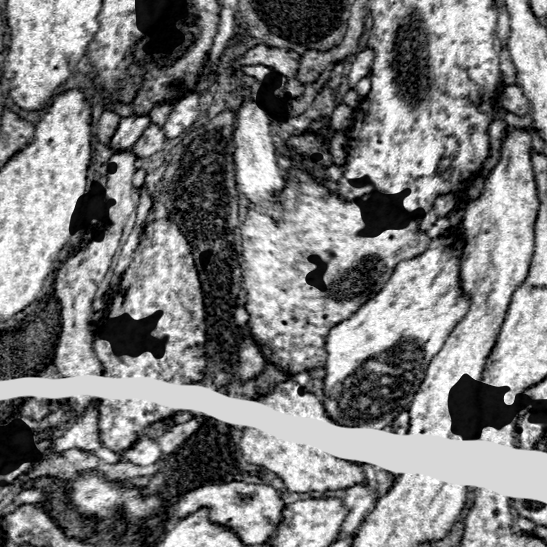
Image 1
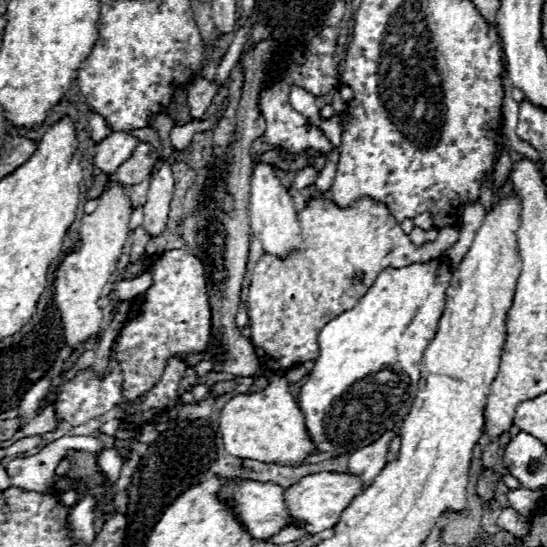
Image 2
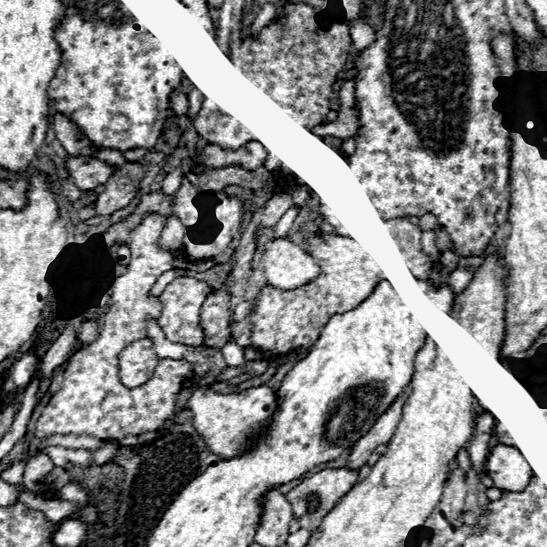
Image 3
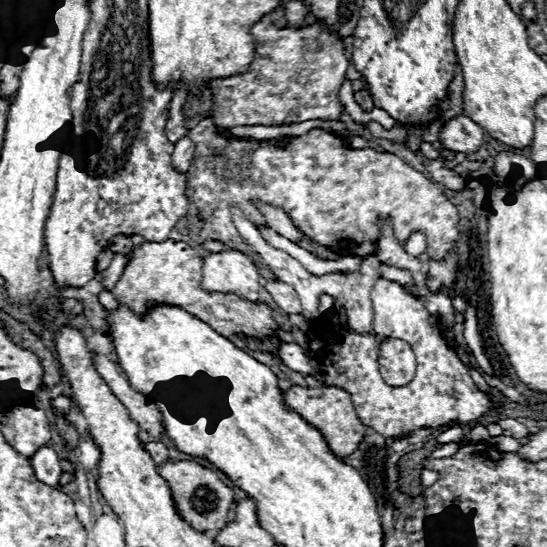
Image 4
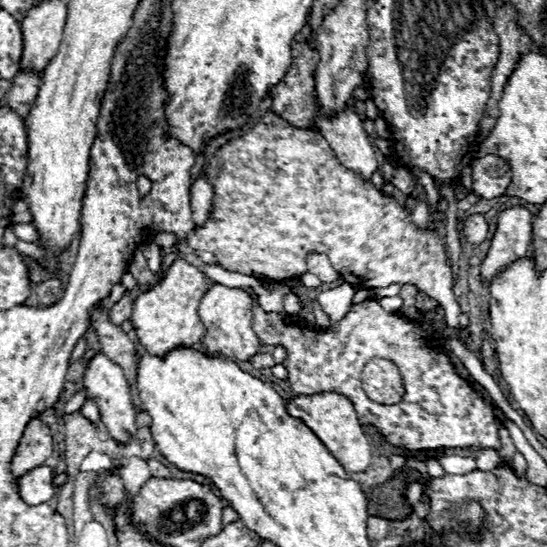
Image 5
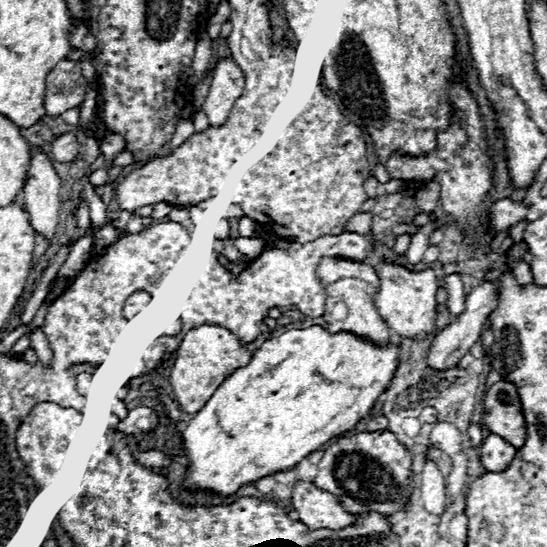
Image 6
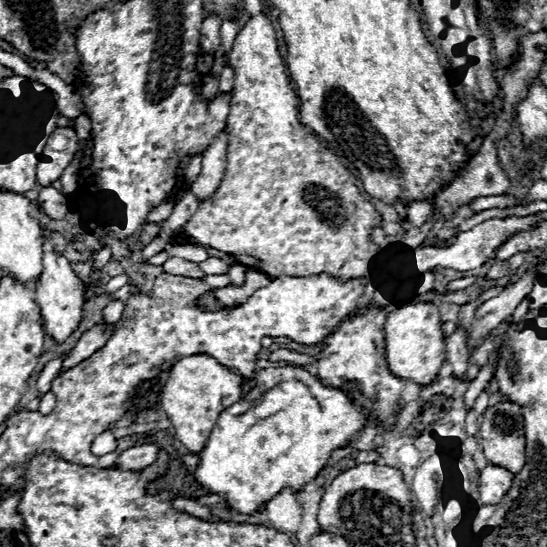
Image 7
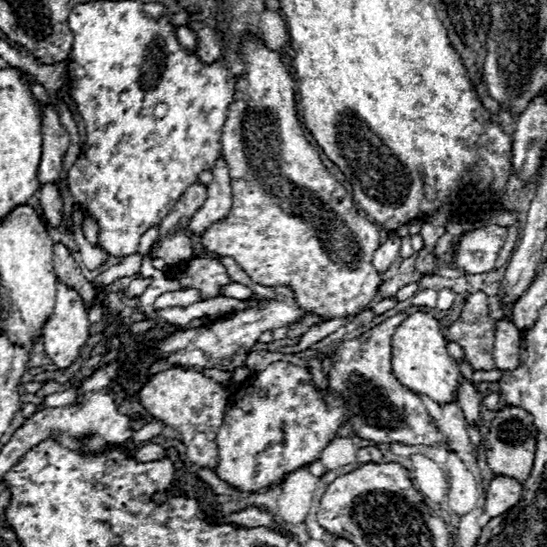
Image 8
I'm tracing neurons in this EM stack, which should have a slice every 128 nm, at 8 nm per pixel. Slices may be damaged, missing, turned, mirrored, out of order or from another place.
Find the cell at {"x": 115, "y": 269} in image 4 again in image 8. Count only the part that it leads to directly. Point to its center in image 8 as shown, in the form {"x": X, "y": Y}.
{"x": 468, "y": 400}

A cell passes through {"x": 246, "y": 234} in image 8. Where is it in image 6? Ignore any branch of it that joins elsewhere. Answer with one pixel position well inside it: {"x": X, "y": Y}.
{"x": 296, "y": 160}

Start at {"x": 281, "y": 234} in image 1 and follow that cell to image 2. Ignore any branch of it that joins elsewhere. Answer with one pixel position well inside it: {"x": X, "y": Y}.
{"x": 289, "y": 302}

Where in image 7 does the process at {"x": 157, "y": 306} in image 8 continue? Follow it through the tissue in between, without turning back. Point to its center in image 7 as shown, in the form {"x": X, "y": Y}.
{"x": 237, "y": 273}

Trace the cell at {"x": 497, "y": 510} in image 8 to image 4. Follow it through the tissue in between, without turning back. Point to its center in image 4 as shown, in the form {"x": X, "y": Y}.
{"x": 46, "y": 468}

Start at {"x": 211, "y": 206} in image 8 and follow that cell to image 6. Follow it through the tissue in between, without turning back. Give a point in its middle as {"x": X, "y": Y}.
{"x": 229, "y": 82}

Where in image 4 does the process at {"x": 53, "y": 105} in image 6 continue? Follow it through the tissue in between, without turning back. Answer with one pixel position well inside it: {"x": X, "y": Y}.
{"x": 463, "y": 135}

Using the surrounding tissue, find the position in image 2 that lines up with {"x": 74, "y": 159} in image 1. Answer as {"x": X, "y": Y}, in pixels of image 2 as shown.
{"x": 71, "y": 163}

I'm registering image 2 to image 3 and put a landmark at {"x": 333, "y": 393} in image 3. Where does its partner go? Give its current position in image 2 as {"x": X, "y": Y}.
{"x": 341, "y": 398}

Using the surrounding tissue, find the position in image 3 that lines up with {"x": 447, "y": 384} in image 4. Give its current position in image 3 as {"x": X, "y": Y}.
{"x": 85, "y": 385}

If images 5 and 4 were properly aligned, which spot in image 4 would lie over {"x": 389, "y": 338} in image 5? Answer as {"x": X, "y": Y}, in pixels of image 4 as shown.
{"x": 398, "y": 320}

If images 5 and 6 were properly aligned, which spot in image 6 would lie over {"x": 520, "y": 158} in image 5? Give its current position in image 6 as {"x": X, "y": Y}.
{"x": 47, "y": 67}

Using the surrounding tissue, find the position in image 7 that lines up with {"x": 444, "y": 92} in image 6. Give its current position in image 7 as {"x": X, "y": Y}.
{"x": 428, "y": 122}

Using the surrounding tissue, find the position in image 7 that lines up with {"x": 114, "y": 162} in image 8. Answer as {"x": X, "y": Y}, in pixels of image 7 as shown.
{"x": 113, "y": 165}

